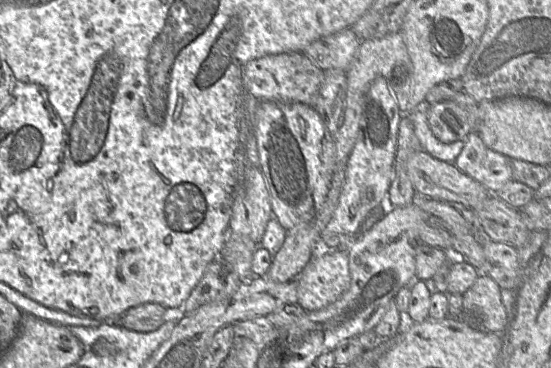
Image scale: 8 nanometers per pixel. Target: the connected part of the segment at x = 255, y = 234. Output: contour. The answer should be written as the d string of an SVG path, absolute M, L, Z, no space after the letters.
M248 165L243 186L232 206L230 232L248 236L260 245L272 212L270 194L263 173L260 168Z

